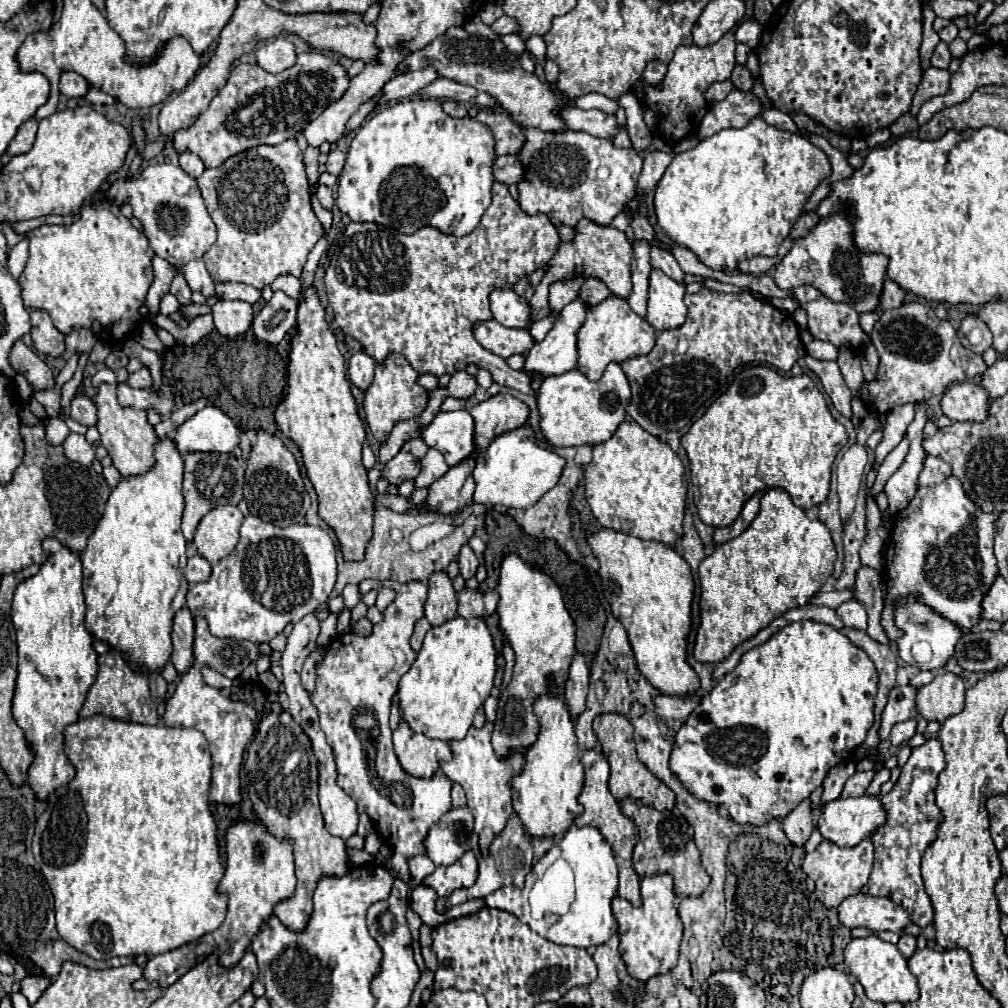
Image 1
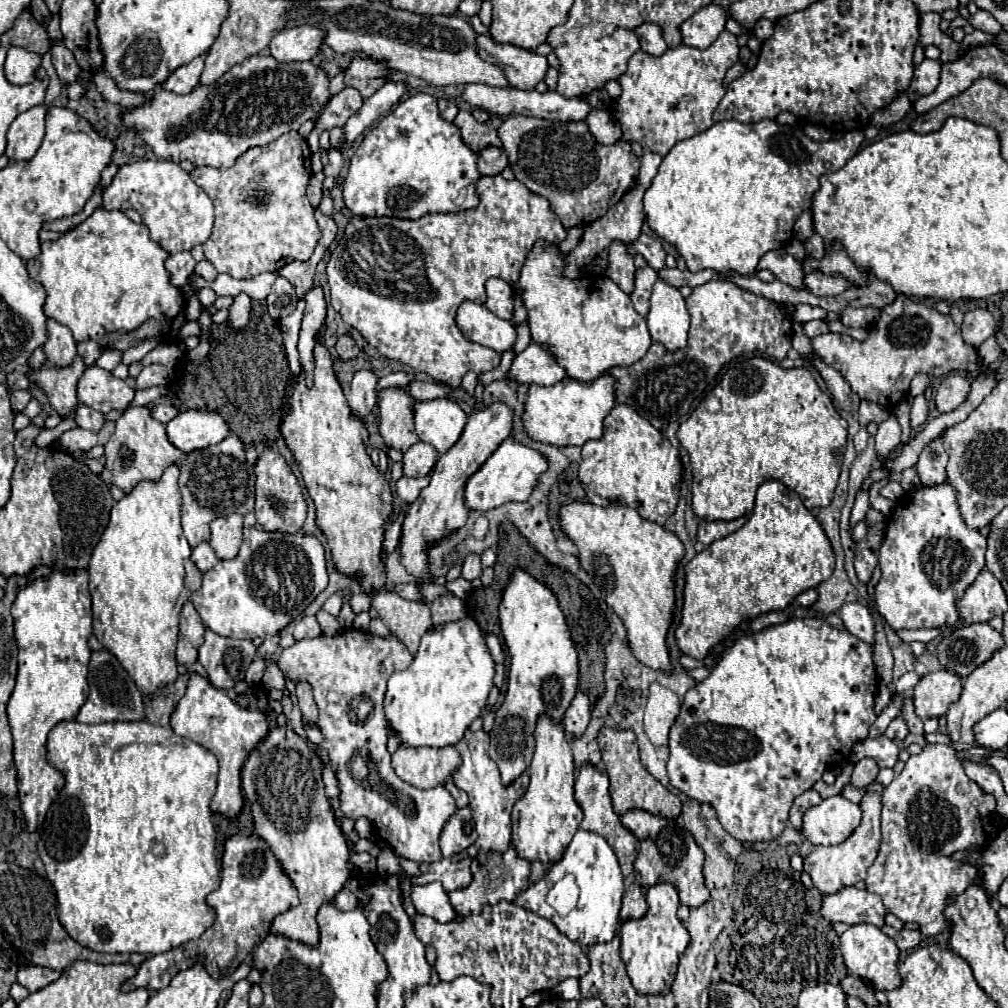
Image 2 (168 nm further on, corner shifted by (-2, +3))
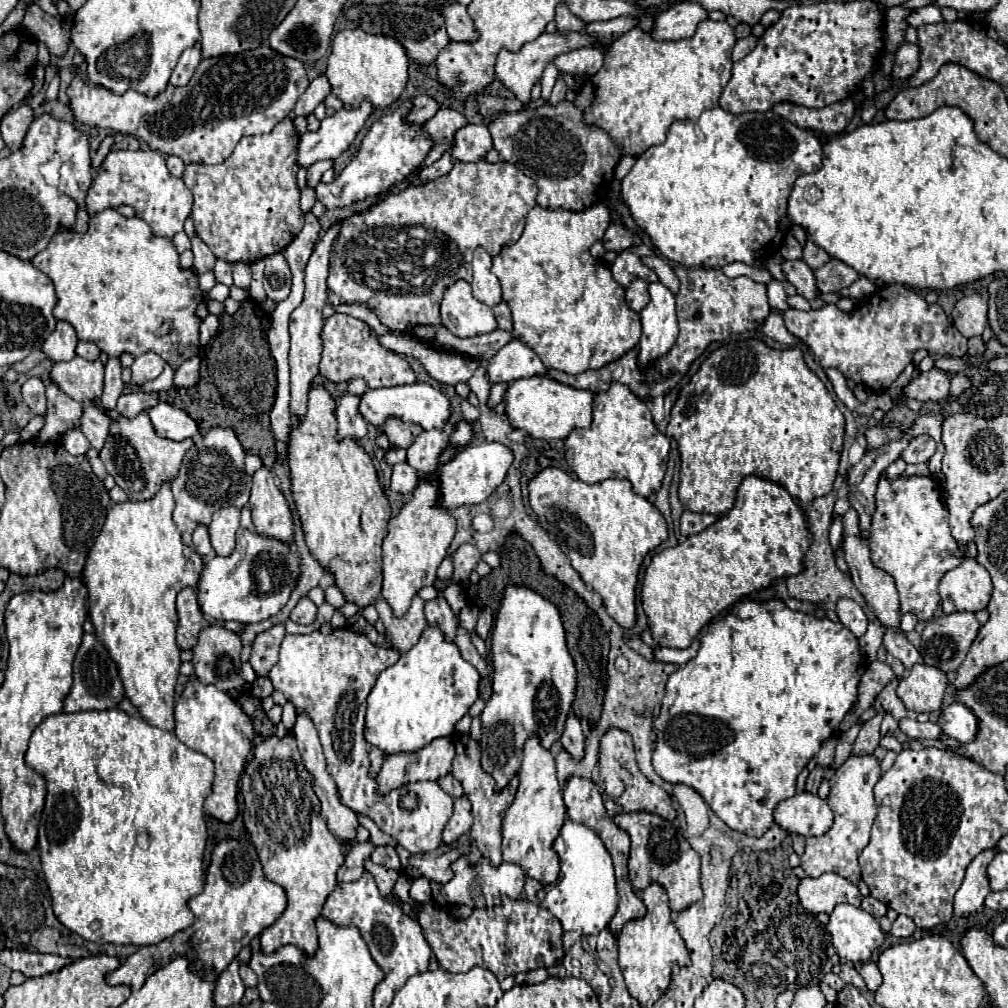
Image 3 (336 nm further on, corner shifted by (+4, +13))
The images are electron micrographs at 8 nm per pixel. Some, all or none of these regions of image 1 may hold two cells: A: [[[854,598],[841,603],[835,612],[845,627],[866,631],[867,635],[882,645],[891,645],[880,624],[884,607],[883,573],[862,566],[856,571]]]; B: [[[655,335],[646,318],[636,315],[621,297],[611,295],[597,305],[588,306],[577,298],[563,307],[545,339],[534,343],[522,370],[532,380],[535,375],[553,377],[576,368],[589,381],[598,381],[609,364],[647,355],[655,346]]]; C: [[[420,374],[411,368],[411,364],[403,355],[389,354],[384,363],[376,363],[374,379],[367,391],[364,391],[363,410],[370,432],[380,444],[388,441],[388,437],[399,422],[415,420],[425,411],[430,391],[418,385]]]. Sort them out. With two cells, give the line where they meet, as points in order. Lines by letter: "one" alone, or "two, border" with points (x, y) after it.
A: two, border (854, 597), (866, 613), (866, 630)
B: two, border (588, 306), (585, 309), (583, 321), (575, 333), (576, 367)
C: one

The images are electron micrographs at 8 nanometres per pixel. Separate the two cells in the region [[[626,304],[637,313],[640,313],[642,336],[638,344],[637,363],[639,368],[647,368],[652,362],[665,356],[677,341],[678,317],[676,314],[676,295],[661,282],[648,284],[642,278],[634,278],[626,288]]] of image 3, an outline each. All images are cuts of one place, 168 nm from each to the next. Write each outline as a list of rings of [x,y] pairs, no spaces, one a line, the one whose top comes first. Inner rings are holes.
[[[634,278],[631,285],[626,288],[626,304],[637,313],[650,302],[648,283],[642,278]]]
[[[657,281],[648,284],[648,291],[650,302],[640,312],[642,336],[637,363],[642,369],[665,356],[675,345],[679,334],[676,295]]]

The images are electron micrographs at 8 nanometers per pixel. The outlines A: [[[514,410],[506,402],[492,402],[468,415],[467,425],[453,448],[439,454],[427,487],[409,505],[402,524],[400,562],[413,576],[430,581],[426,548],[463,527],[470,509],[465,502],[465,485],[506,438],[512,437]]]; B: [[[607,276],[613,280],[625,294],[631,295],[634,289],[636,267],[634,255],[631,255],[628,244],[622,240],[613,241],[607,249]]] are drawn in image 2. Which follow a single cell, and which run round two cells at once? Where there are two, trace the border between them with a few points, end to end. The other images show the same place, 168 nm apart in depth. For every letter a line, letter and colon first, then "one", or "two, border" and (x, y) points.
A: one
B: one

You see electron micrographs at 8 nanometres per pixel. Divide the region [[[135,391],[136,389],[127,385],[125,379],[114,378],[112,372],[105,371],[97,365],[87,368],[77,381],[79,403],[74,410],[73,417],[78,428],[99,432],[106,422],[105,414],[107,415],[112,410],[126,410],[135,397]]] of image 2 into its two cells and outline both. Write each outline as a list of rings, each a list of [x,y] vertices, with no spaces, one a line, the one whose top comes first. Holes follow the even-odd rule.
[[[97,365],[91,366],[83,372],[77,381],[77,398],[82,405],[89,406],[90,409],[98,410],[103,415],[107,415],[112,410],[126,410],[135,397],[136,389],[127,385],[125,379],[114,378],[112,372],[105,371]]]
[[[80,402],[74,410],[73,417],[78,428],[84,428],[90,432],[99,432],[106,422],[105,415],[98,410],[90,409],[87,405],[82,405]]]

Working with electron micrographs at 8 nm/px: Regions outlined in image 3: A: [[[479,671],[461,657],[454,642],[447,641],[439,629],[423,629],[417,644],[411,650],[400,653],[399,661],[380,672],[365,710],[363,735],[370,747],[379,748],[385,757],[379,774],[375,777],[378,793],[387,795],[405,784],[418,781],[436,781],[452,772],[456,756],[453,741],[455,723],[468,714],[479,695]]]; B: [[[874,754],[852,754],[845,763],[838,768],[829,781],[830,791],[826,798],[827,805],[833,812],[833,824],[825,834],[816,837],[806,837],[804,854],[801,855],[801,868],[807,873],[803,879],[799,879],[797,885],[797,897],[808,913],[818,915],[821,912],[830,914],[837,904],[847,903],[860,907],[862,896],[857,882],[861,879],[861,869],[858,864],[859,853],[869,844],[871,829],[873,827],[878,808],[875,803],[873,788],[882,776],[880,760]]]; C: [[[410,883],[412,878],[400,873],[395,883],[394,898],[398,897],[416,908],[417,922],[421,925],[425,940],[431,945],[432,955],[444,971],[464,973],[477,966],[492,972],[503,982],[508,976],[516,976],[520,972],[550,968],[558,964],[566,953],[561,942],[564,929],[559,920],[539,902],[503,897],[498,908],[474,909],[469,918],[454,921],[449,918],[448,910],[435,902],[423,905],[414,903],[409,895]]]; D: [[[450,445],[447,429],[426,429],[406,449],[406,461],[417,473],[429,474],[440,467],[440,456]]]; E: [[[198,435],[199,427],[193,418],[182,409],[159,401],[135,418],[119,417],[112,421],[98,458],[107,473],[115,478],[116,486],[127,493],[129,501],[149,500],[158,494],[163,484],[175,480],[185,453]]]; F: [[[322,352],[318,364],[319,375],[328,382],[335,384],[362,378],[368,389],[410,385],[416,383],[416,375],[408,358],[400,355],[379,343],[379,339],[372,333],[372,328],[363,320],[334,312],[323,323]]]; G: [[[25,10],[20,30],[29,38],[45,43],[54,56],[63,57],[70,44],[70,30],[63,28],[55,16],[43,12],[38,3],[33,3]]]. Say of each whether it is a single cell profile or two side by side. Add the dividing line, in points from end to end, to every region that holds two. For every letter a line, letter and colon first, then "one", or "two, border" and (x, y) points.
A: two, border (452, 736), (435, 737), (416, 751), (399, 752), (388, 755), (385, 758)
B: two, border (807, 876), (817, 877), (826, 871), (834, 871), (856, 885)
C: one
D: one
E: two, border (146, 411), (150, 424), (158, 435), (174, 440), (186, 437), (193, 439)
F: one
G: one

